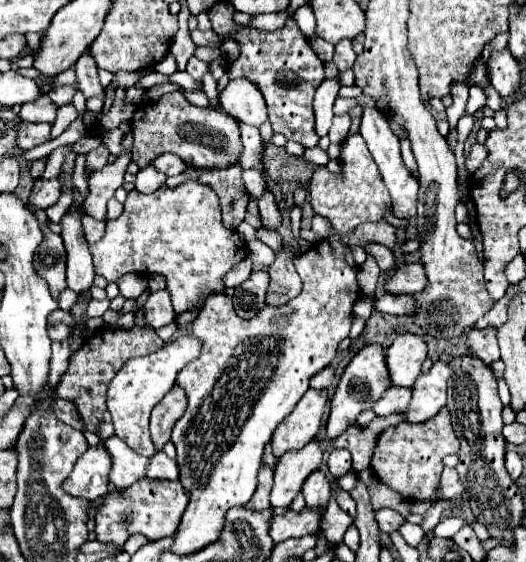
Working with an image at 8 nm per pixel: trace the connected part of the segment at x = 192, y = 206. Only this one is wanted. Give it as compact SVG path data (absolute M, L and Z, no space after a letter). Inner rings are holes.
M185 180L173 190L157 190L155 194L141 194L137 190L131 190L125 200L123 214L117 220L107 220L105 236L89 246L93 254L93 266L95 274L103 276L107 282L119 280L127 272L139 272L139 274L161 274L167 280L167 288L171 292L173 308L177 314L183 314L187 310L201 310L205 296L211 296L213 292L225 292L223 278L225 274L247 256L247 246L235 234L233 230L227 230L221 224L221 204L217 200L217 194L201 184L199 180Z

